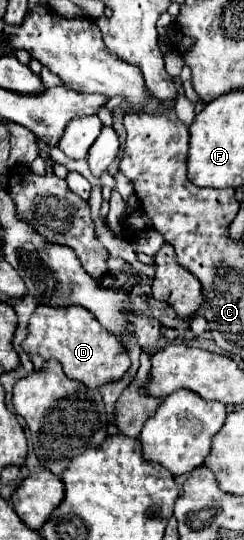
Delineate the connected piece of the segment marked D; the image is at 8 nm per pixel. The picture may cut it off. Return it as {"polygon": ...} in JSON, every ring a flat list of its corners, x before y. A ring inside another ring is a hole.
{"polygon":[[38,305,28,321,28,335,22,341,22,349,30,355,36,367,40,367,40,357,44,361,48,359,60,361,68,377,82,381,90,389,98,389,108,381,120,379,130,367,128,351,118,341,118,337,108,333,96,321,96,317,92,317,92,313,88,313,88,309,80,305,70,305,70,307]]}

